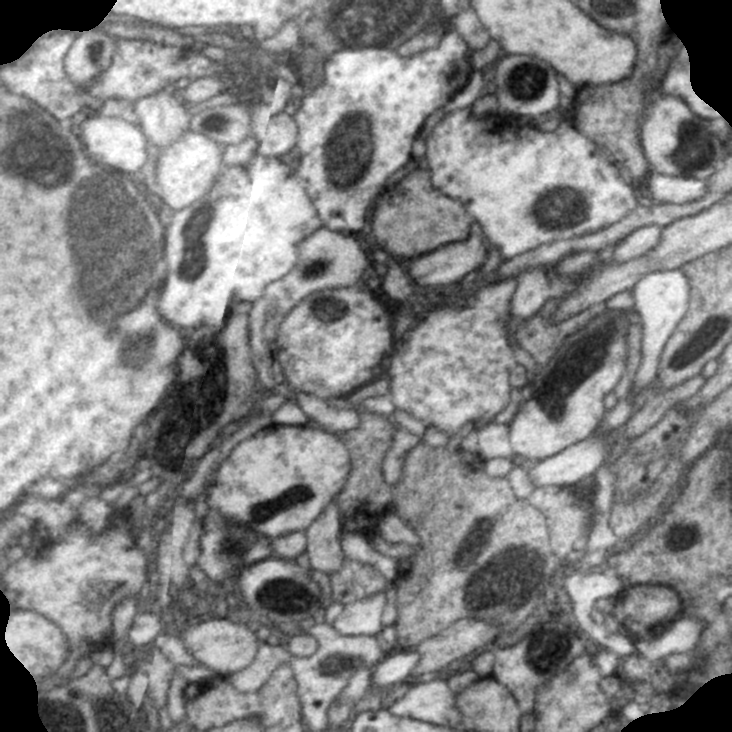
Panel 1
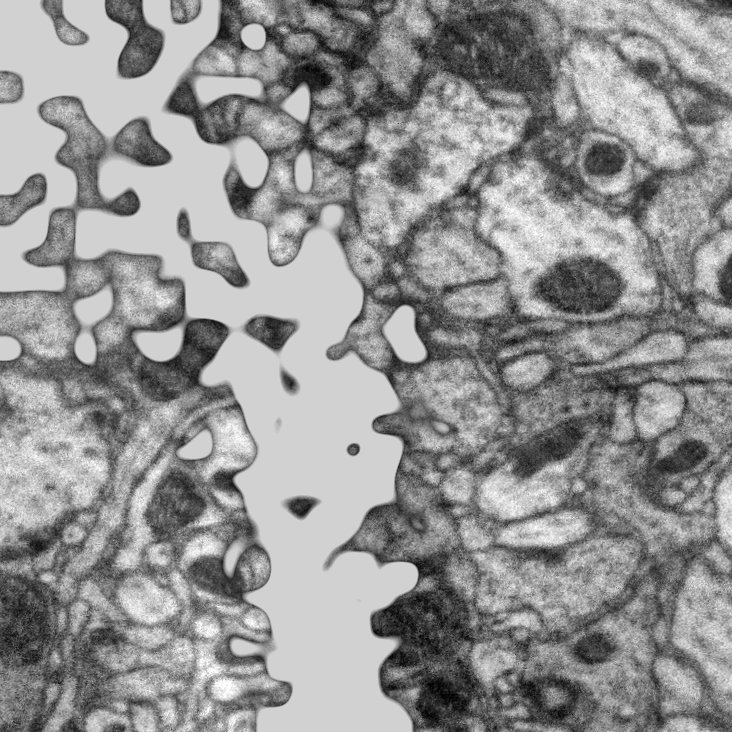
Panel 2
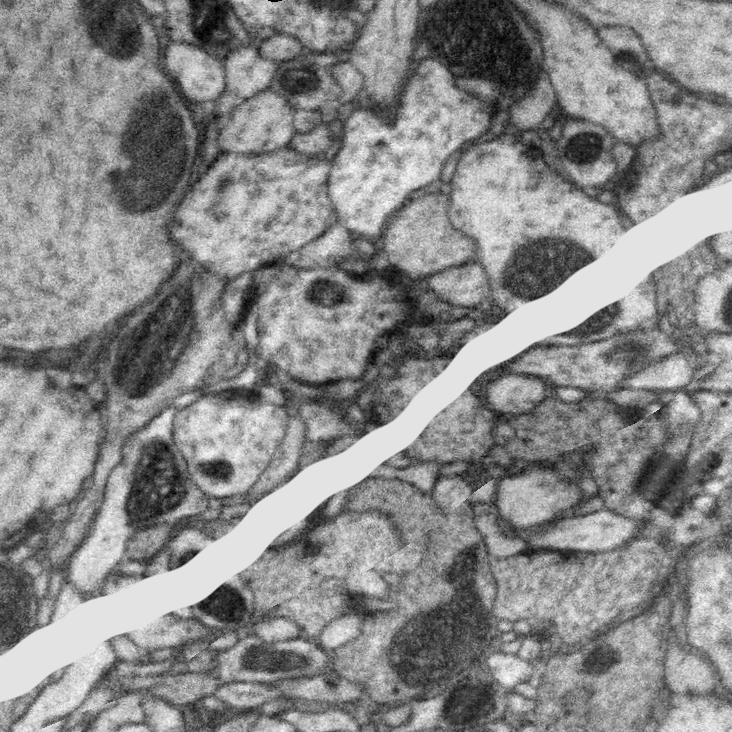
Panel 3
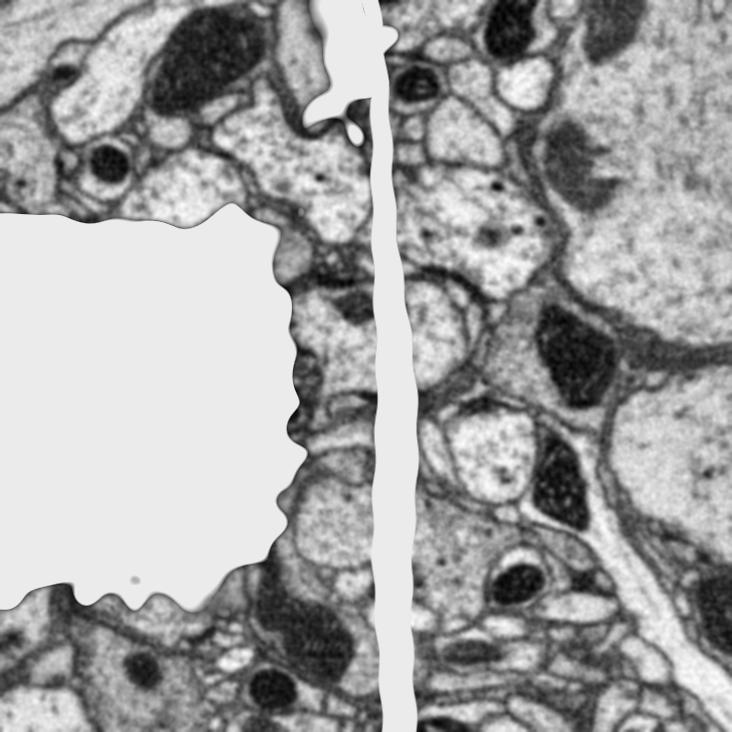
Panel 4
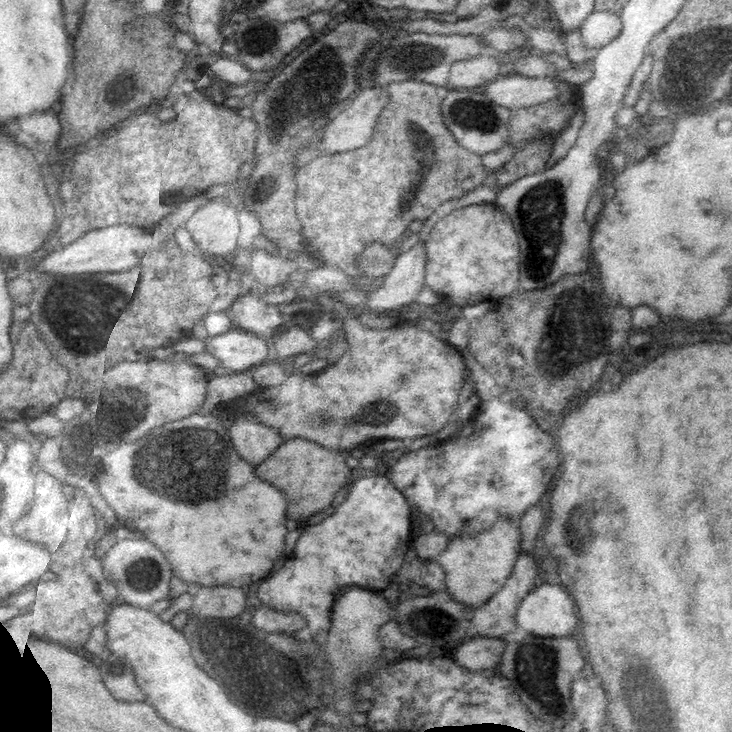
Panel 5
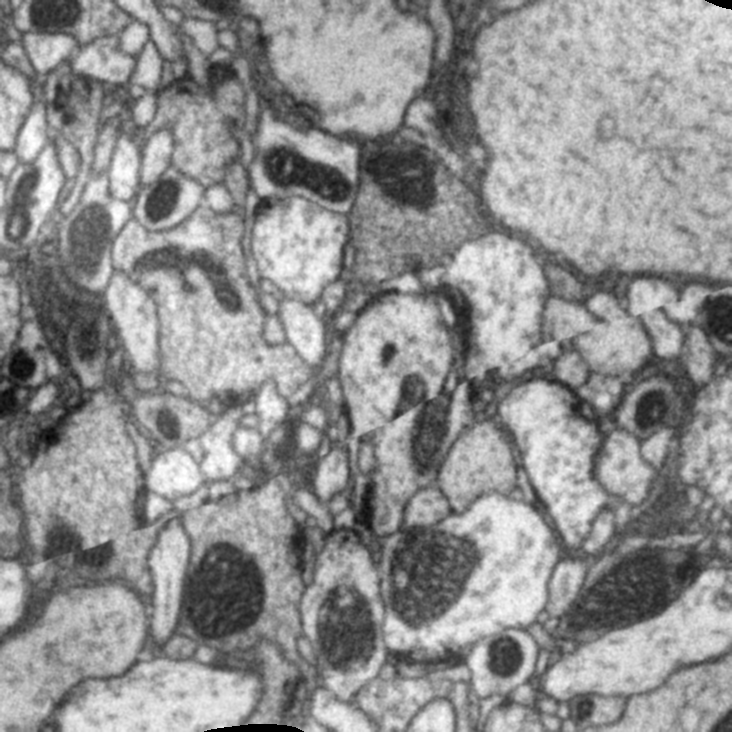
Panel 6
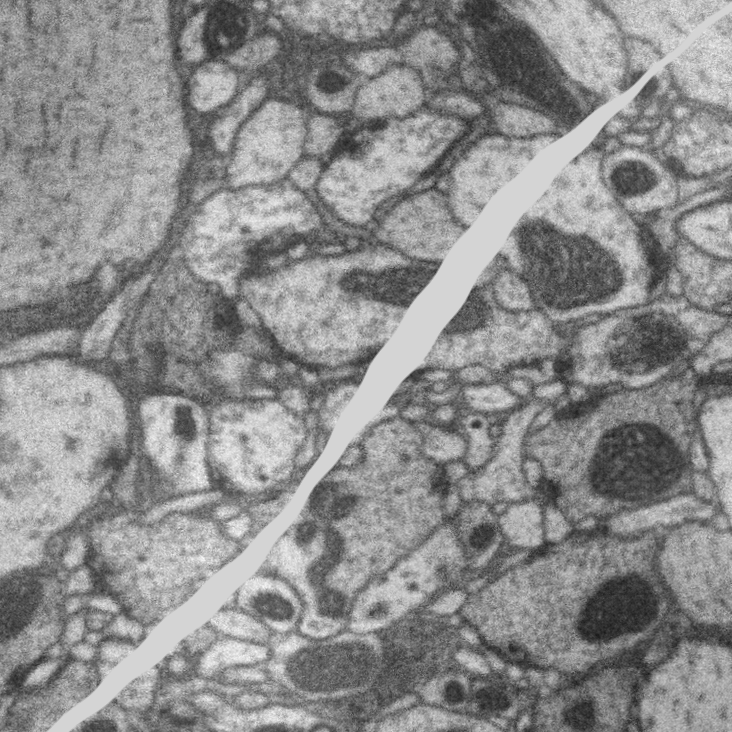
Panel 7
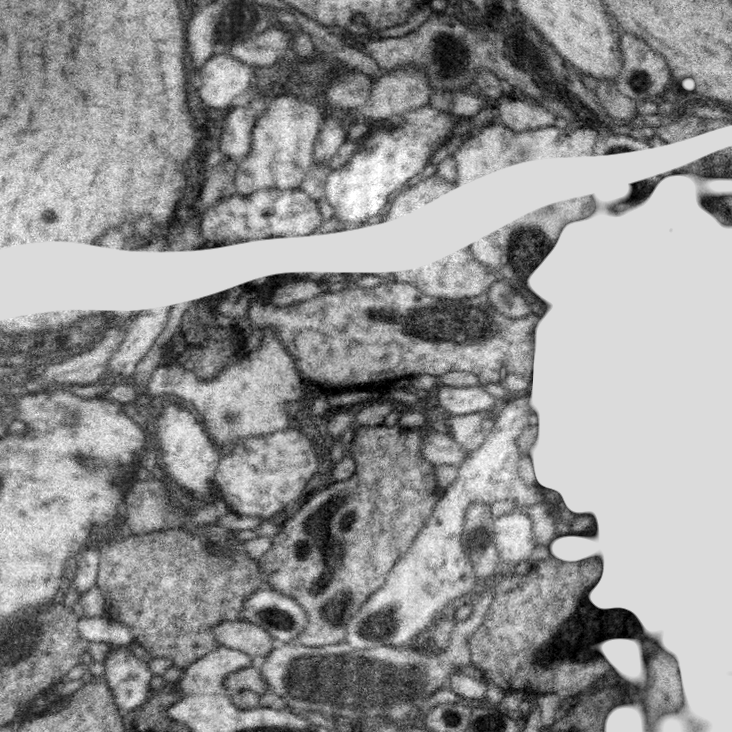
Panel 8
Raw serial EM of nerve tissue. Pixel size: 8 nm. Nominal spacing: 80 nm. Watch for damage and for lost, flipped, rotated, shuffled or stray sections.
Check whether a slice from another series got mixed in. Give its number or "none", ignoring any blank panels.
none

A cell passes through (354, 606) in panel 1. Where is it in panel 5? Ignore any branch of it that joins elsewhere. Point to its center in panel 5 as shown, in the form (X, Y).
(472, 73)

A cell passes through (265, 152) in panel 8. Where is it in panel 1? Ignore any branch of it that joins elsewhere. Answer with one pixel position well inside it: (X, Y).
(188, 169)

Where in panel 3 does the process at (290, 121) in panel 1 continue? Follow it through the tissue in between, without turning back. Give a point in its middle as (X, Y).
(315, 143)

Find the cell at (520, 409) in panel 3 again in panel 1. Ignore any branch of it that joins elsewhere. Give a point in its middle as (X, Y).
(534, 291)

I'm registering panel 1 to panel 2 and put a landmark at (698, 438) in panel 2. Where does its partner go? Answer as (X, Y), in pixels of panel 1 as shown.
(708, 316)

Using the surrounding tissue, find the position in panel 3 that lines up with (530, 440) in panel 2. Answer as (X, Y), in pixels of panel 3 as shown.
(525, 457)

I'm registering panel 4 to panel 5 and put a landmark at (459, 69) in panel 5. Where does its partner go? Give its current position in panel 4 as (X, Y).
(500, 637)

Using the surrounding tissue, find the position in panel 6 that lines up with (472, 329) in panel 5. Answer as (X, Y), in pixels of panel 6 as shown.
(366, 270)

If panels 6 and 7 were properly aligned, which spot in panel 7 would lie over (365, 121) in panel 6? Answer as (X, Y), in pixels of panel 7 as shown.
(109, 407)

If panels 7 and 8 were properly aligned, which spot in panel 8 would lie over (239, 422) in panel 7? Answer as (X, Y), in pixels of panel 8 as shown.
(249, 452)

